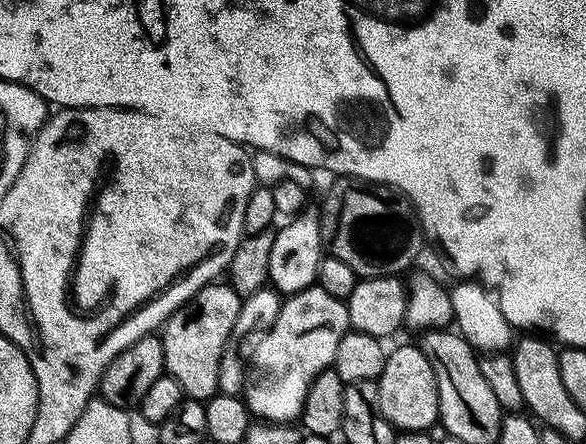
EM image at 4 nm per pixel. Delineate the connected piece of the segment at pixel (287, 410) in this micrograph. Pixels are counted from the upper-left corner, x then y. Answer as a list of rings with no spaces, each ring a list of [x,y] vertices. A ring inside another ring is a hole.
[[[315,285],[309,291],[287,298],[281,304],[281,315],[274,326],[261,336],[263,339],[254,351],[254,360],[252,357],[248,363],[244,402],[250,415],[271,425],[286,425],[301,420],[310,387],[321,372],[335,366],[341,342],[351,331],[349,306],[341,298],[330,296],[322,286]]]

